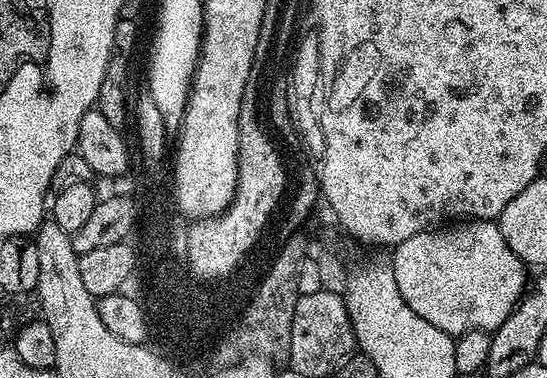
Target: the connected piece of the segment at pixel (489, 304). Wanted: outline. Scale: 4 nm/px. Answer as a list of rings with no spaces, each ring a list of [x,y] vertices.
[[[465,219],[444,227],[425,229],[419,235],[411,235],[411,239],[403,239],[392,253],[395,281],[408,306],[415,315],[427,319],[431,327],[439,327],[439,331],[454,339],[467,331],[497,329],[503,319],[511,315],[513,306],[521,300],[527,288],[527,266],[513,254],[511,247],[507,247],[507,239],[503,239],[501,229],[493,219]]]

